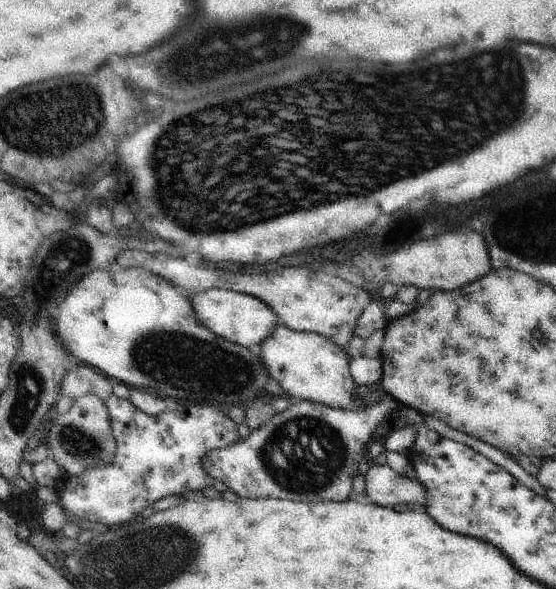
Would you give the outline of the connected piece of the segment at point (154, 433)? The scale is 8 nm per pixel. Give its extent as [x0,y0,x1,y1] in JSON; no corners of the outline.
[53,394,242,527]

